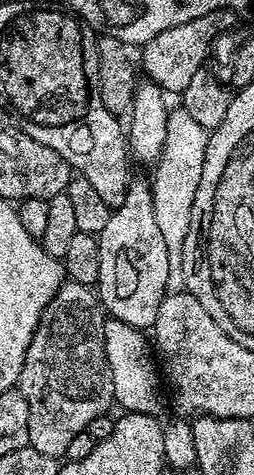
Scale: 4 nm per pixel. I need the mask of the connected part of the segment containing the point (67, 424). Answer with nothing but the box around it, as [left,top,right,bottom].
[17,281,115,459]

